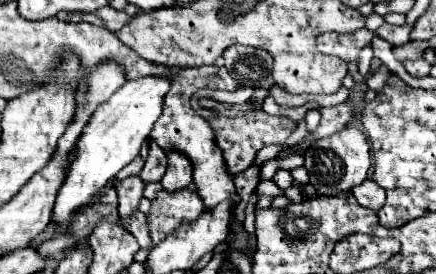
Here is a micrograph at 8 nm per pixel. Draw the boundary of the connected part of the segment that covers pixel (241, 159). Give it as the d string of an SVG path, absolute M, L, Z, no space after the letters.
M257 87L255 93L250 98L250 101L255 106L254 110L250 114L244 114L244 116L222 116L222 114L216 114L208 124L212 126L214 130L214 140L216 140L216 146L222 150L222 156L224 156L224 162L226 162L226 172L230 172L232 176L246 170L258 150L262 146L268 146L268 144L284 144L286 138L294 132L294 120L286 118L286 116L270 116L262 110L262 106L265 98L269 95L269 91L262 87Z

